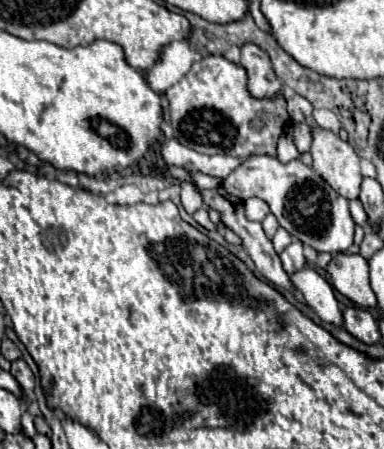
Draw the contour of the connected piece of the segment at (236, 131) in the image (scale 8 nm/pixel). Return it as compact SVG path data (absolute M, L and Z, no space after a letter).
M206 56L194 62L184 78L166 90L166 98L176 140L202 154L276 156L278 138L290 122L282 92L274 98L254 98L246 86L246 70L222 56Z

